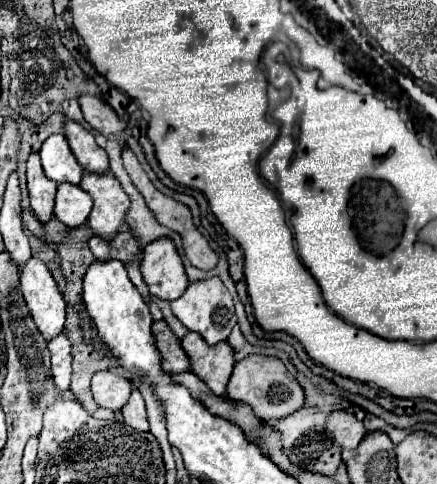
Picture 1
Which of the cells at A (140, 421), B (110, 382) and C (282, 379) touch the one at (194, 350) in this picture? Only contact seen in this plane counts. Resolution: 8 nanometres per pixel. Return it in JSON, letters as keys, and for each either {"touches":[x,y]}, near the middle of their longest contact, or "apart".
{"A":"apart","B":"apart","C":{"touches":[228,378]}}

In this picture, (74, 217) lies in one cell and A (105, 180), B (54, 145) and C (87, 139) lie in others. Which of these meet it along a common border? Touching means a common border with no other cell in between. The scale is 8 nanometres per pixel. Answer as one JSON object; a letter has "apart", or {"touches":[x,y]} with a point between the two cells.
{"A":{"touches":[91,198]},"B":{"touches":[68,183]},"C":"apart"}

